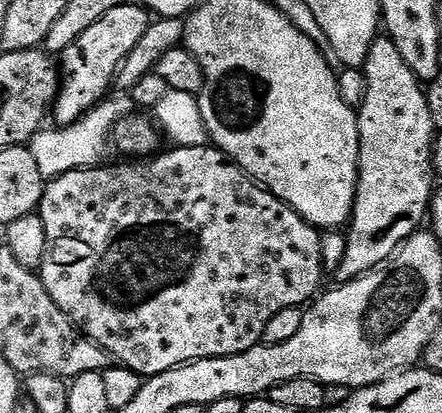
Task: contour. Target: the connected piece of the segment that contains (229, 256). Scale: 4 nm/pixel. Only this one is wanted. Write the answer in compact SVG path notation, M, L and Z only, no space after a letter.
M206 144L178 146L169 148L166 154L160 154L142 161L145 162L142 166L137 163L140 161L125 160L122 166L97 164L92 168L60 174L46 185L39 207L47 236L47 248L39 273L41 283L47 288L51 300L59 304L61 311L73 321L74 326L86 338L104 348L105 353L116 359L120 365L134 370L145 378L154 378L156 374L182 366L185 362L194 362L200 358L222 358L232 354L242 354L253 346L262 345L261 337L263 332L267 332L267 320L283 312L283 308L304 307L322 289L321 274L323 275L322 231L312 226L302 214L292 210L283 200L276 198L260 182L254 182L222 150L212 144Z

